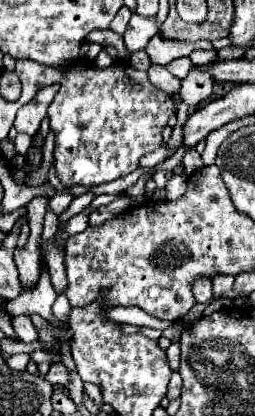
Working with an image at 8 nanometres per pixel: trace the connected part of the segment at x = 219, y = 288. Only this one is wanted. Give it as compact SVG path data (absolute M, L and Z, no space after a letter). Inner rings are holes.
M218 274L212 278L212 286L214 286L214 296L220 298L220 296L226 296L232 292L232 284L234 284L234 278L226 276L226 274Z

